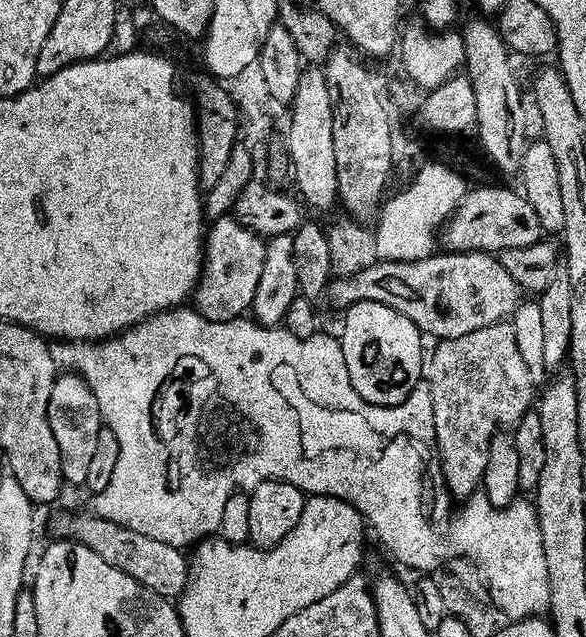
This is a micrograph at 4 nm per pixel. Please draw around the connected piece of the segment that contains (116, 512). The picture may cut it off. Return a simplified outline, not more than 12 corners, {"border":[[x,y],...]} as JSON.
{"border":[[167,309],[57,340],[119,442],[92,513],[193,548],[264,482],[549,614],[532,501],[455,505],[435,400],[336,337]]}

